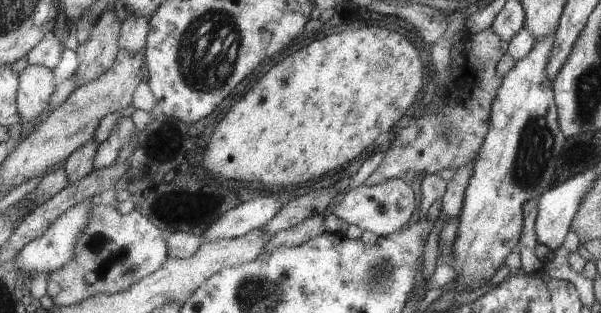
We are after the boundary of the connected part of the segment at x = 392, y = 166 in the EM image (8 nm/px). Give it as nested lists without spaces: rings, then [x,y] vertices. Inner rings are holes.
[[[491,27],[476,34],[465,35],[461,41],[461,55],[455,60],[450,59],[448,65],[452,81],[442,91],[440,85],[437,86],[434,100],[428,105],[428,109],[416,119],[415,125],[402,128],[396,135],[384,158],[364,184],[373,186],[390,179],[401,179],[411,184],[416,176],[424,179],[429,175],[438,175],[442,169],[457,170],[458,167],[464,167],[466,163],[472,163],[480,153],[490,129],[493,102],[496,101],[498,88],[504,81],[497,75],[496,65],[507,53],[509,43],[500,39]],[[458,77],[472,79],[456,81]],[[464,103],[470,103],[470,110]]]

